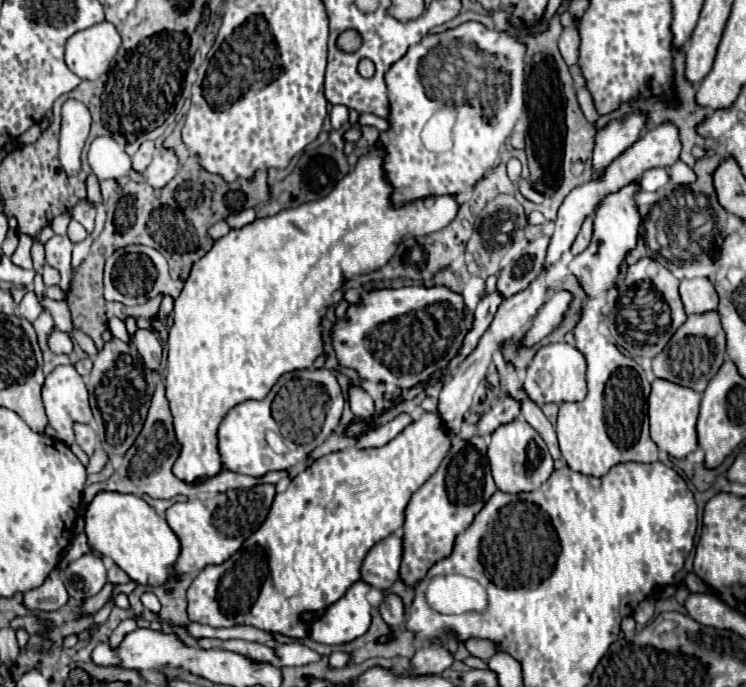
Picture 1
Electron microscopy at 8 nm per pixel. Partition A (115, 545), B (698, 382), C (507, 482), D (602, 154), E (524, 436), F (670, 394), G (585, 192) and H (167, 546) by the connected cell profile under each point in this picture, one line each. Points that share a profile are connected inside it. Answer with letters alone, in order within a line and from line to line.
A H
B
C E
D
F
G

